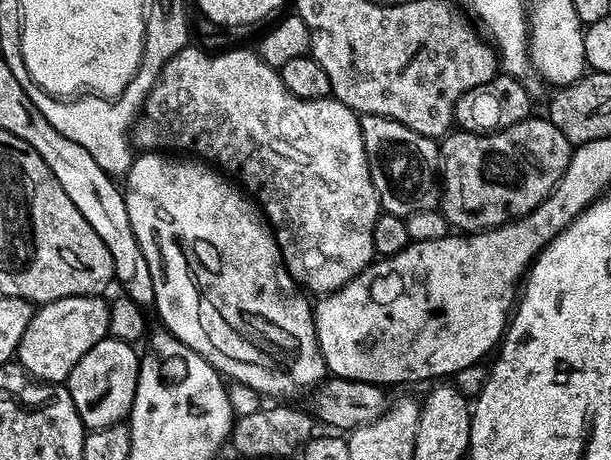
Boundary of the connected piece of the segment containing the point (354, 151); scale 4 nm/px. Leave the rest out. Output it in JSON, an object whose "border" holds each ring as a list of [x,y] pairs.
{"border":[[[193,48],[180,49],[162,67],[157,82],[149,88],[145,103],[141,106],[137,120],[132,126],[132,144],[141,151],[177,151],[173,149],[185,149],[188,145],[193,145],[194,151],[202,157],[198,157],[202,162],[214,161],[218,165],[214,166],[222,174],[232,175],[234,178],[241,177],[240,184],[243,186],[244,192],[255,199],[271,230],[271,235],[277,241],[279,260],[285,264],[286,274],[292,277],[302,290],[310,289],[311,292],[317,293],[316,295],[328,295],[342,289],[351,279],[360,277],[361,272],[370,265],[375,257],[373,232],[382,207],[380,201],[377,200],[377,192],[371,179],[358,114],[332,96],[323,99],[299,99],[295,95],[291,95],[291,91],[287,91],[287,87],[283,87],[280,72],[274,66],[268,65],[261,58],[260,52],[253,50],[252,53],[249,49],[229,49],[226,53],[217,53],[212,57],[211,54],[204,53],[201,49]]]}

